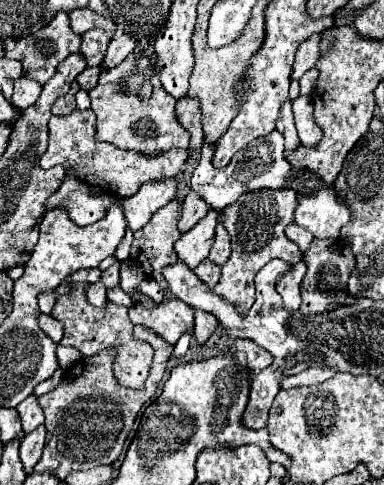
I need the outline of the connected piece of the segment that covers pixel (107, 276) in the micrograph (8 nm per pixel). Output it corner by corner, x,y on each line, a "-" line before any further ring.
113,264
111,268
103,270
103,274
101,274
101,282
107,286
107,290
115,288
115,286
119,284
119,264

